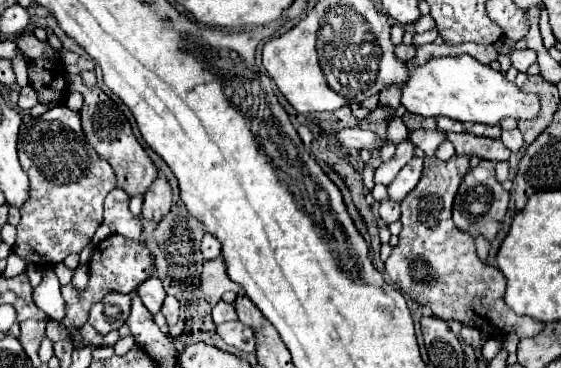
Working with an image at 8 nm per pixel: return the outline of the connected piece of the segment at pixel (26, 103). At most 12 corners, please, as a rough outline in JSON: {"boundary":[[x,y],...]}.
{"boundary":[[30,84],[20,90],[18,106],[30,110],[38,104]]}

